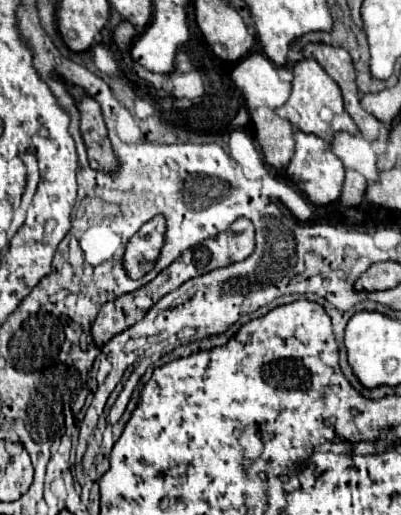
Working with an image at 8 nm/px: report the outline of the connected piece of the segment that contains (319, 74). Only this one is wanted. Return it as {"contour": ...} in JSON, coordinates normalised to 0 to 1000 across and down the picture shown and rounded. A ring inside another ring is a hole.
{"contour":[[[756,115],[756,118],[736,122],[731,146],[736,146],[731,177],[726,177],[716,200],[691,212],[696,227],[726,235],[726,243],[736,243],[746,254],[781,258],[815,278],[825,278],[835,258],[845,258],[845,254],[865,254],[875,262],[895,258],[890,243],[880,239],[880,231],[870,227],[870,219],[855,208],[855,188],[850,188],[845,165],[810,142],[810,134],[786,115]]]}

